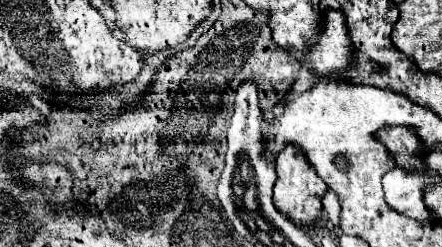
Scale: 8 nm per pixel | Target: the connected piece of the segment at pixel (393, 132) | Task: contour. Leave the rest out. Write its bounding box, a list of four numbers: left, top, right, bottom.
[379,127,425,171]

